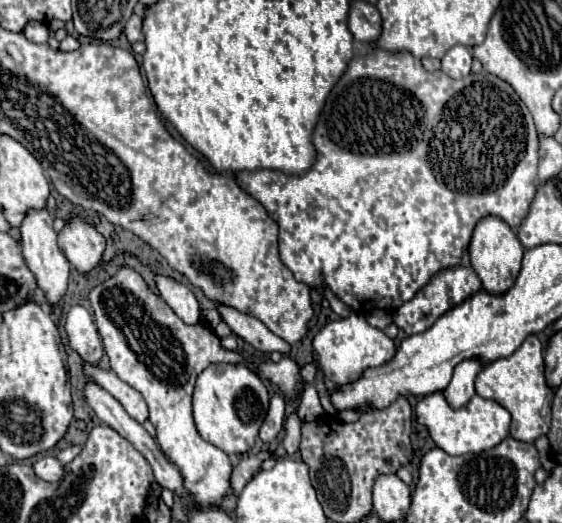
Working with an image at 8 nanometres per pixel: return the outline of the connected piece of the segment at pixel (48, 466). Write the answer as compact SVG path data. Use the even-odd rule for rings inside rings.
M50 455L38 459L38 461L34 463L34 471L36 471L36 475L38 475L40 479L50 481L50 483L58 483L58 481L64 477L64 467L62 467L62 463L60 463L56 457L50 457Z

